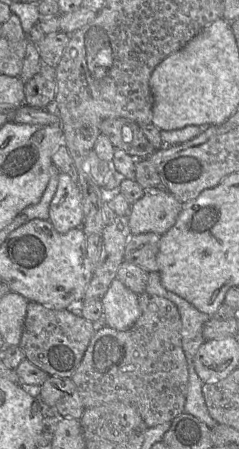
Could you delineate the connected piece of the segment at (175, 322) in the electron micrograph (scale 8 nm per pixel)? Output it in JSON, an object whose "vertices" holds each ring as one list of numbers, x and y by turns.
{"vertices":[[144,292,139,295,141,315,126,331,110,327,98,329,87,347,77,371,71,377,86,409,112,402,122,402,137,409,149,428,171,422,184,413,188,387,188,364,181,342,181,319,170,300]]}

